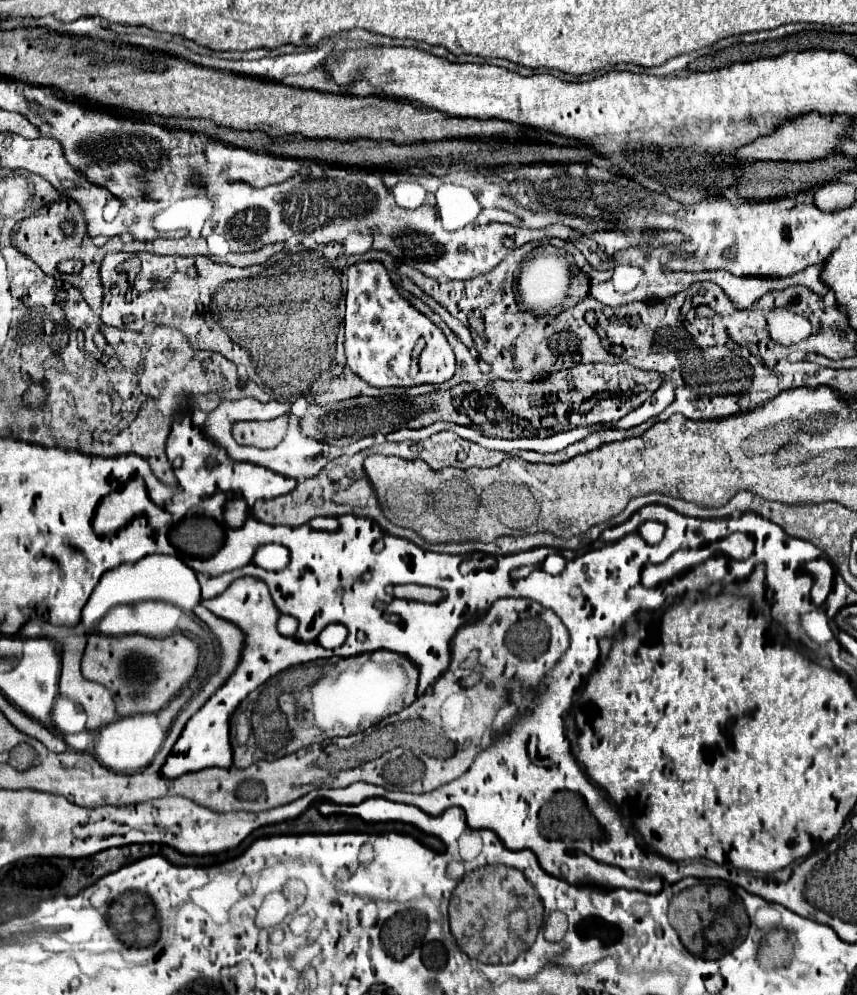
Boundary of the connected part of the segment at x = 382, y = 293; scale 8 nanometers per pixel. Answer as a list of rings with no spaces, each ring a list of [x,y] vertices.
[[[357,262],[347,268],[347,274],[345,356],[349,368],[377,388],[447,382],[455,374],[453,348],[445,334],[395,290],[385,266]]]

